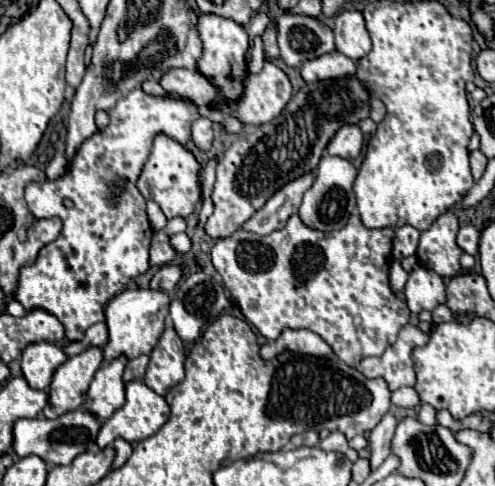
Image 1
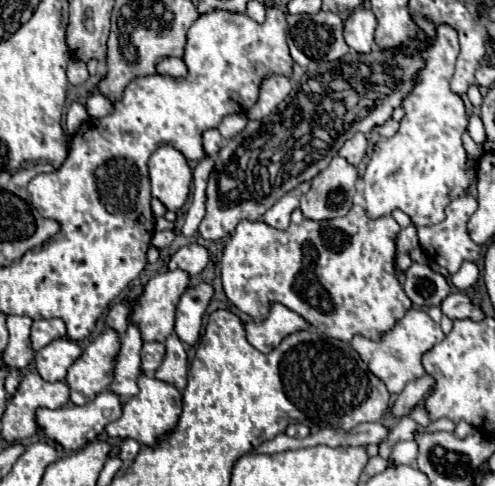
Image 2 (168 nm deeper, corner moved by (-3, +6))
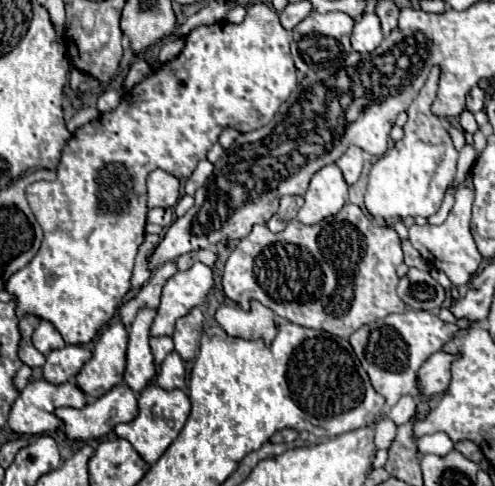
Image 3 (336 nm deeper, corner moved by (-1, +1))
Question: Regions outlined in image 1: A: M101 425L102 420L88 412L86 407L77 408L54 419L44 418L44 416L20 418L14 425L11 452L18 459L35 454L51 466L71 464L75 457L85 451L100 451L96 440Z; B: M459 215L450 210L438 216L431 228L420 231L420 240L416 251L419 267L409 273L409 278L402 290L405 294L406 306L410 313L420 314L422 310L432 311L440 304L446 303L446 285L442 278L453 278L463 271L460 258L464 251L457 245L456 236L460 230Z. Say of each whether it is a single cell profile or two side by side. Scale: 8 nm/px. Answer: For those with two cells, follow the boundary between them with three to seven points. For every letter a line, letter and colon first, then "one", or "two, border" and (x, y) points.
A: one
B: two, border (420, 265), (422, 264), (434, 269), (442, 277)

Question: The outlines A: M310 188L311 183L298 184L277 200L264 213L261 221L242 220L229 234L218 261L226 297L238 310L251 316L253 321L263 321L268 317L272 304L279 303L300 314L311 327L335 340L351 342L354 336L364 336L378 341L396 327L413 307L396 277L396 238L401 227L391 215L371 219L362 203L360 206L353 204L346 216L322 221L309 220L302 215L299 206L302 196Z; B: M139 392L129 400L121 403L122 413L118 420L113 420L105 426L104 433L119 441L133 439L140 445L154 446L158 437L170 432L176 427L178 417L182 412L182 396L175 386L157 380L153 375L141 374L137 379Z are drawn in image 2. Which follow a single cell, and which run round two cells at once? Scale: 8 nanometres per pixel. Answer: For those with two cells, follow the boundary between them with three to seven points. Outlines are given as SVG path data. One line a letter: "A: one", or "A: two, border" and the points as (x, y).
A: two, border (298, 209), (296, 208), (290, 214), (290, 221), (284, 228), (273, 227), (261, 221)
B: one

